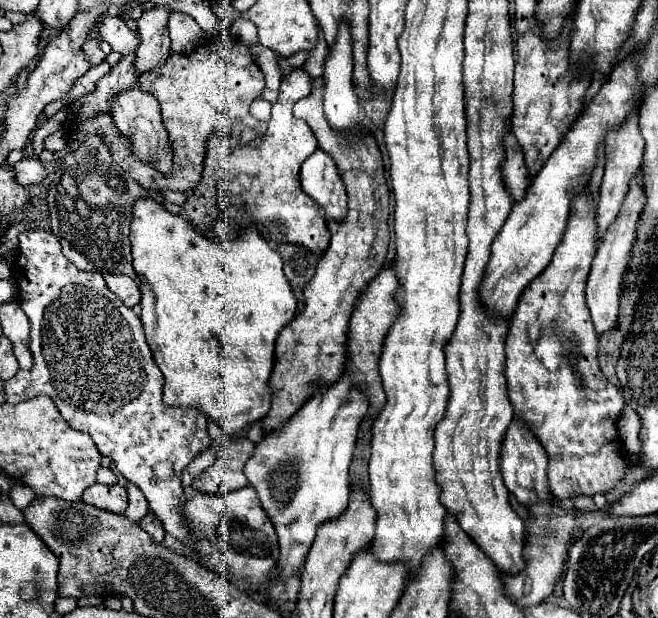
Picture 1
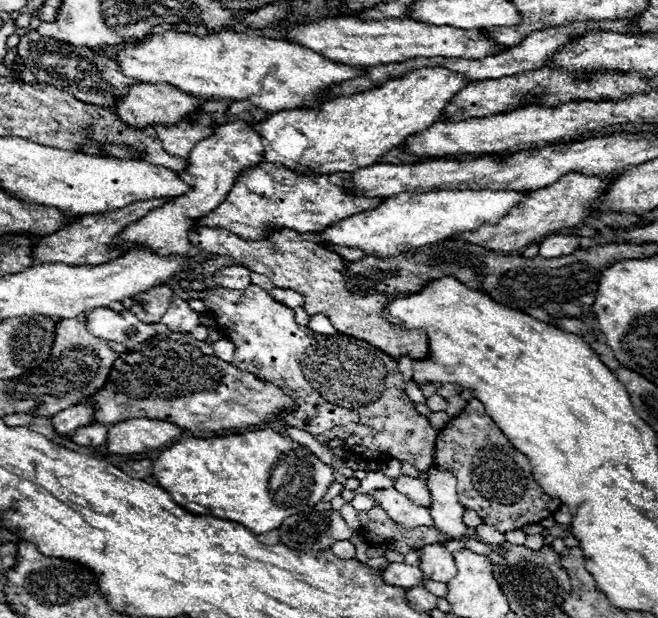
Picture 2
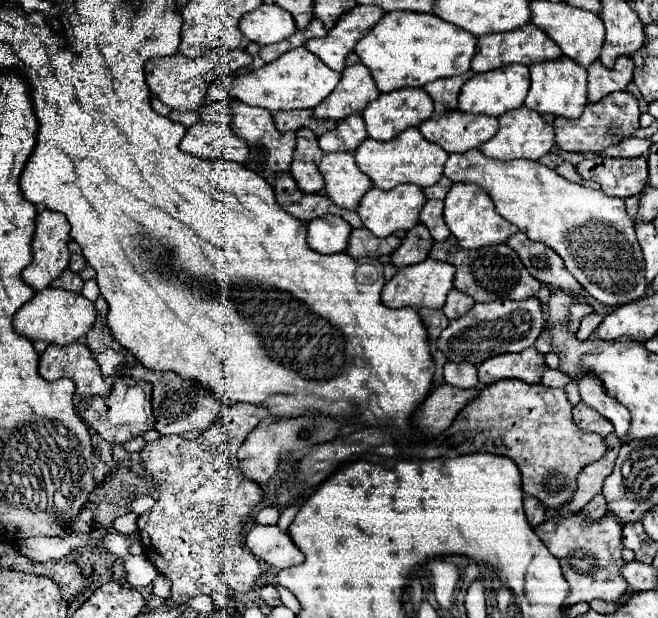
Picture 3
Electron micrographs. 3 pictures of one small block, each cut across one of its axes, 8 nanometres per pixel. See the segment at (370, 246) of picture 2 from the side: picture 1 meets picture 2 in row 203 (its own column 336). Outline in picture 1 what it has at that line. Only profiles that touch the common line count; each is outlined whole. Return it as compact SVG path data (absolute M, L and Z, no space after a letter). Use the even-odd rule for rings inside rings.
M340 376L340 380L334 382L328 390L314 394L298 410L298 414L294 414L280 430L268 434L256 446L254 456L244 466L244 474L248 482L256 488L260 504L278 534L278 544L280 544L278 568L282 582L300 574L318 528L324 522L336 520L348 506L348 498L350 498L348 466L354 454L358 426L362 418L364 418L364 402L360 402L360 394L352 394L352 390L348 390L348 376Z

